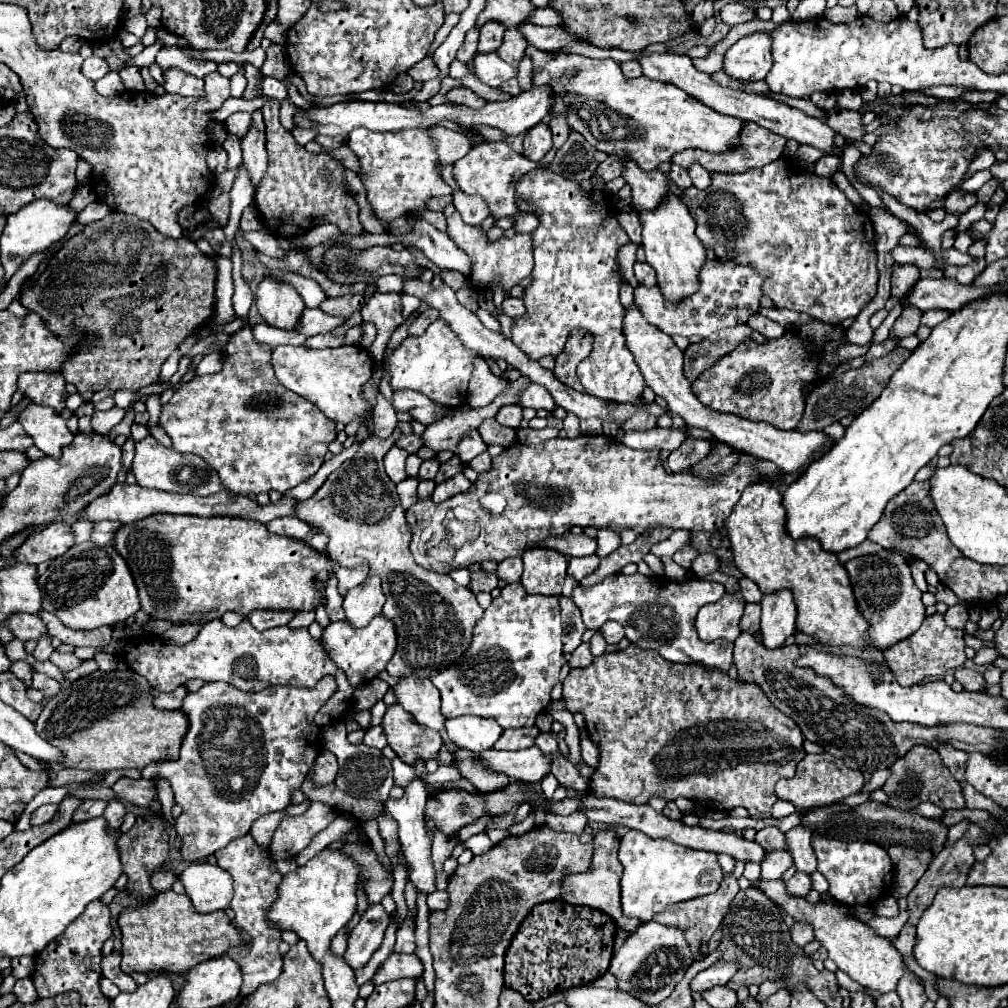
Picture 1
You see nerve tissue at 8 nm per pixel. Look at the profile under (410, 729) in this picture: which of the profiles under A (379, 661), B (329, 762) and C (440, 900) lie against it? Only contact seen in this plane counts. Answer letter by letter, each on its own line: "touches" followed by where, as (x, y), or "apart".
A: apart
B: apart
C: apart

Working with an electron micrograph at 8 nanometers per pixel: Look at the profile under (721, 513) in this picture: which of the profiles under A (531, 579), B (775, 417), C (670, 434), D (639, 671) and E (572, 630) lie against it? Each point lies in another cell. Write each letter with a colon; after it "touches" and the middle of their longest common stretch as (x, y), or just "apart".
A: touches (528, 549)
B: apart
C: touches (638, 449)
D: apart
E: apart

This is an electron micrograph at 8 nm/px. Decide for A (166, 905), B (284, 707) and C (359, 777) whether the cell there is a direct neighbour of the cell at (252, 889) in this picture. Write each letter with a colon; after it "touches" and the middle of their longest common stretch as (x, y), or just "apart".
A: touches (236, 926)
B: touches (229, 843)
C: apart

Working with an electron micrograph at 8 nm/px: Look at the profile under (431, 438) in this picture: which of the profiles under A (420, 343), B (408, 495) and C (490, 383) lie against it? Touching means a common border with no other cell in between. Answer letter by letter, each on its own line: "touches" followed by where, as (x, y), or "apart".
A: touches (458, 408)
B: apart
C: touches (485, 405)

